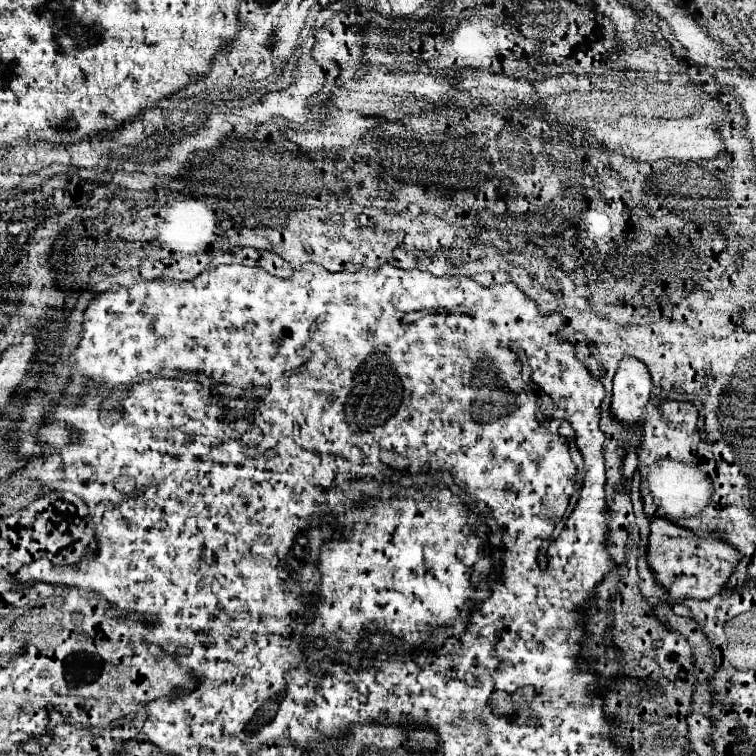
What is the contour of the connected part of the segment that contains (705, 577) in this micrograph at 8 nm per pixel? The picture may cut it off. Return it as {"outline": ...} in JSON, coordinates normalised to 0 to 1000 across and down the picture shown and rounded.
{"outline":[[[868,685],[857,709],[854,741],[865,759],[865,767],[884,783],[884,799],[892,802],[910,791],[931,794],[947,788],[963,770],[968,749],[974,749],[974,728],[968,728],[968,722],[960,717],[952,717],[952,712],[918,714],[918,706],[913,701],[905,701],[881,685]]]}

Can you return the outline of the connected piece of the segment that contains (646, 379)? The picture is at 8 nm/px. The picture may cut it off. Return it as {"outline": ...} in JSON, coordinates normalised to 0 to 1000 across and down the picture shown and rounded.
{"outline":[[[825,474],[812,497],[812,521],[807,534],[810,553],[831,569],[844,569],[860,516],[862,505],[854,484],[839,479],[839,474]]]}

